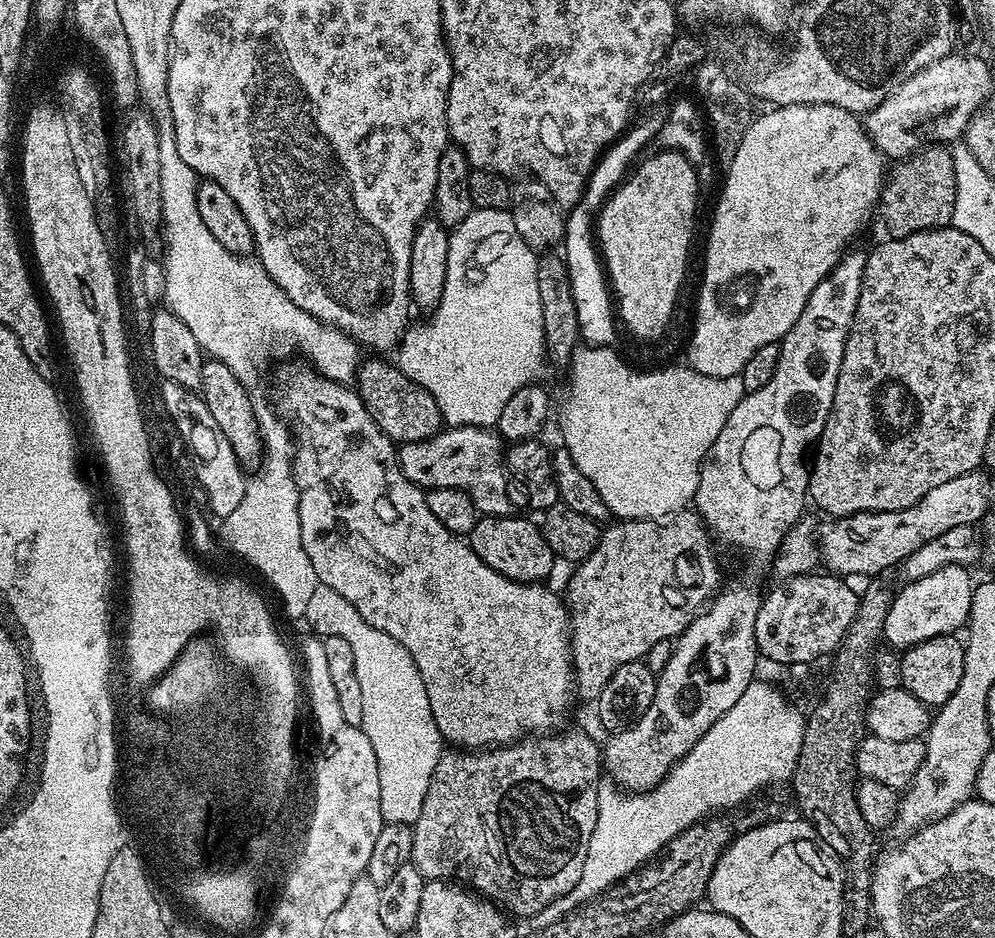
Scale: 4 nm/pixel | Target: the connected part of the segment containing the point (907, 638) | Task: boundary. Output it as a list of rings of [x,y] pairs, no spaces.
[[[946,565],[941,569],[934,570],[932,574],[926,574],[917,580],[909,580],[904,584],[901,592],[897,591],[890,606],[890,614],[886,614],[886,626],[884,627],[884,640],[893,649],[907,650],[915,644],[926,642],[935,636],[947,636],[956,634],[967,625],[968,615],[972,609],[972,594],[974,591],[974,580],[968,577],[969,569],[958,565]]]

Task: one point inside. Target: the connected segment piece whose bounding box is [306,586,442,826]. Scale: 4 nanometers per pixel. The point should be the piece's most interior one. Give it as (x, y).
(396, 716)

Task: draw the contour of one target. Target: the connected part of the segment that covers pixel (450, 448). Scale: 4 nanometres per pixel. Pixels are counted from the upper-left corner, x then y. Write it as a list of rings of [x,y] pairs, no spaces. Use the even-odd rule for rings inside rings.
[[[475,424],[441,427],[429,440],[401,444],[398,448],[400,469],[410,482],[425,490],[429,488],[457,488],[474,502],[477,513],[485,516],[511,516],[514,508],[508,501],[510,477],[496,461],[496,444],[491,431]]]

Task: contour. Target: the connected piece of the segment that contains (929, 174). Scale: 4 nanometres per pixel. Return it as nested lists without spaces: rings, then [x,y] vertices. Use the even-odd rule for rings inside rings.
[[[930,144],[913,152],[891,169],[880,190],[878,220],[884,223],[887,235],[901,240],[910,234],[918,234],[935,228],[946,228],[952,223],[954,198],[956,197],[956,175],[952,148]]]

